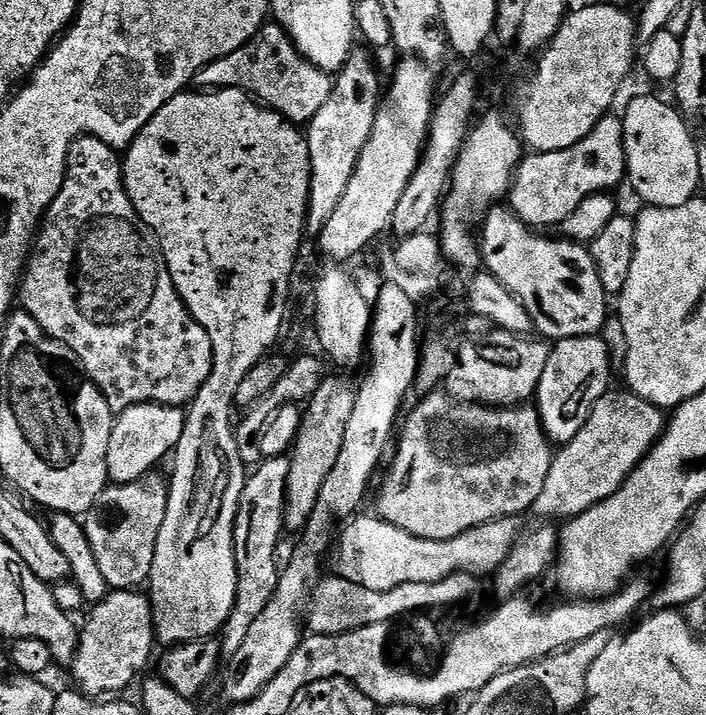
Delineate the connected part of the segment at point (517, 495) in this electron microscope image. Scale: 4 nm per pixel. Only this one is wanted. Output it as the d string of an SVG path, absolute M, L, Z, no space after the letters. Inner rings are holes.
M517 406L516 416L512 416L512 452L508 452L508 456L500 456L500 460L484 460L484 464L460 464L460 468L456 468L456 464L448 464L448 460L436 460L436 456L432 456L432 448L419 448L412 442L408 464L412 464L412 472L416 472L420 480L416 480L412 472L408 472L404 480L385 479L382 484L384 489L380 492L378 515L387 524L398 526L420 540L449 540L491 520L501 520L504 516L519 517L520 512L527 513L538 494L542 494L553 455L553 445L540 425L540 413L532 406Z

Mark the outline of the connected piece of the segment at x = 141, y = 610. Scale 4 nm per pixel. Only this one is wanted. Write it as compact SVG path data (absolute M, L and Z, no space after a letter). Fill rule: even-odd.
M112 590L103 601L87 613L84 629L79 633L75 660L70 665L72 676L77 680L79 691L89 698L104 698L107 692L120 692L136 680L136 675L148 664L154 645L154 617L152 601L140 590Z

